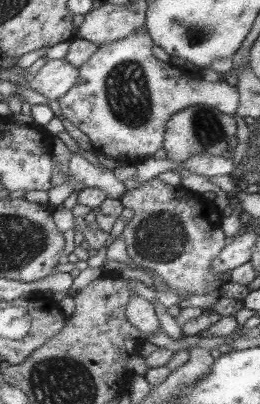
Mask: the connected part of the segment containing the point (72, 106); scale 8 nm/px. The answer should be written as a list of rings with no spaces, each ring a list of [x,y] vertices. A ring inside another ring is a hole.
[[[144,27],[134,29],[124,39],[98,45],[96,53],[90,55],[82,67],[78,67],[80,69],[78,83],[66,93],[66,97],[58,101],[62,115],[90,139],[90,143],[94,145],[94,153],[110,155],[120,163],[134,163],[134,159],[146,159],[146,155],[152,155],[160,147],[164,147],[166,123],[178,111],[200,105],[206,109],[218,109],[222,115],[238,113],[240,95],[236,87],[230,87],[226,81],[206,83],[202,79],[186,79],[170,63],[162,63],[154,59],[150,53],[152,45],[154,41]]]

